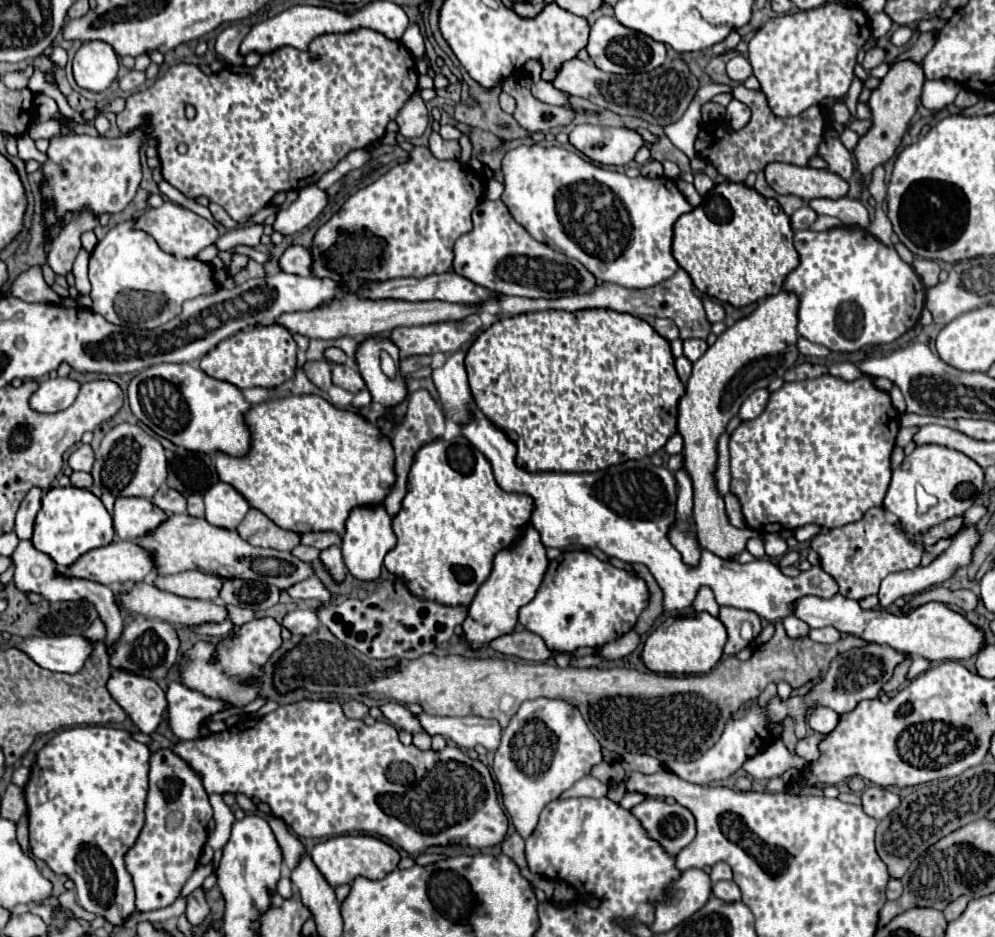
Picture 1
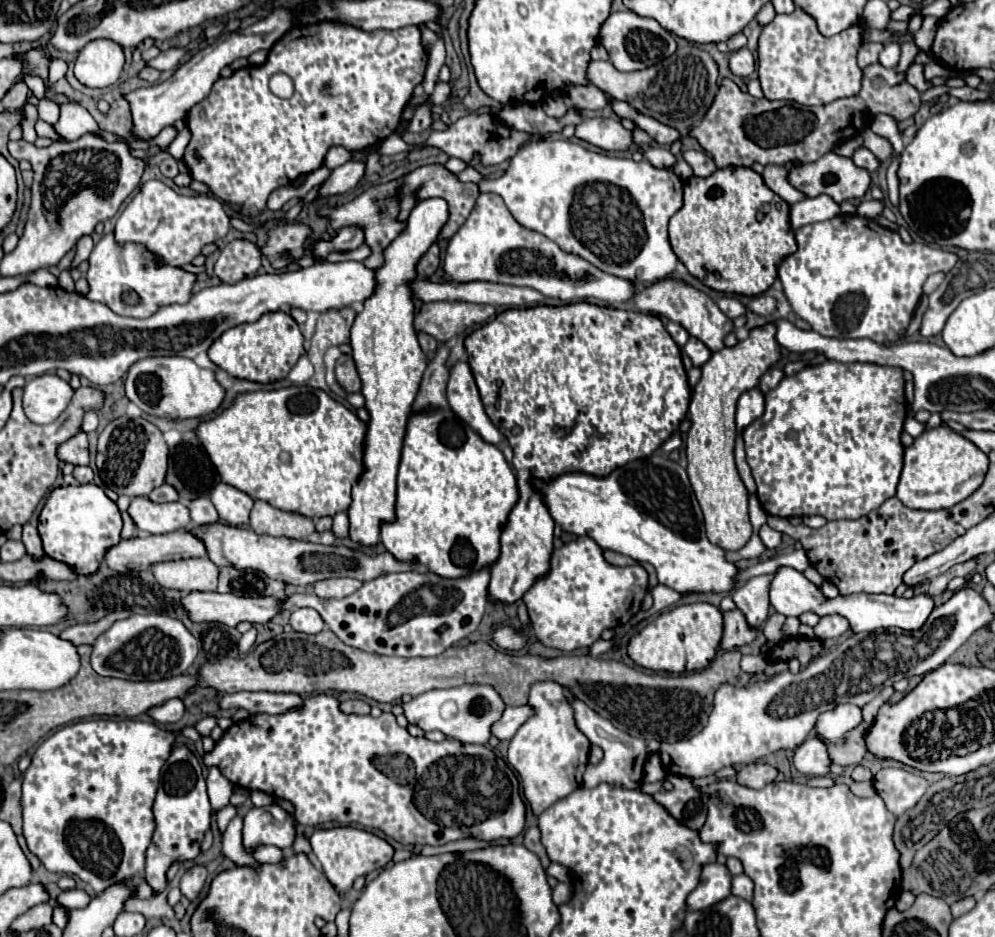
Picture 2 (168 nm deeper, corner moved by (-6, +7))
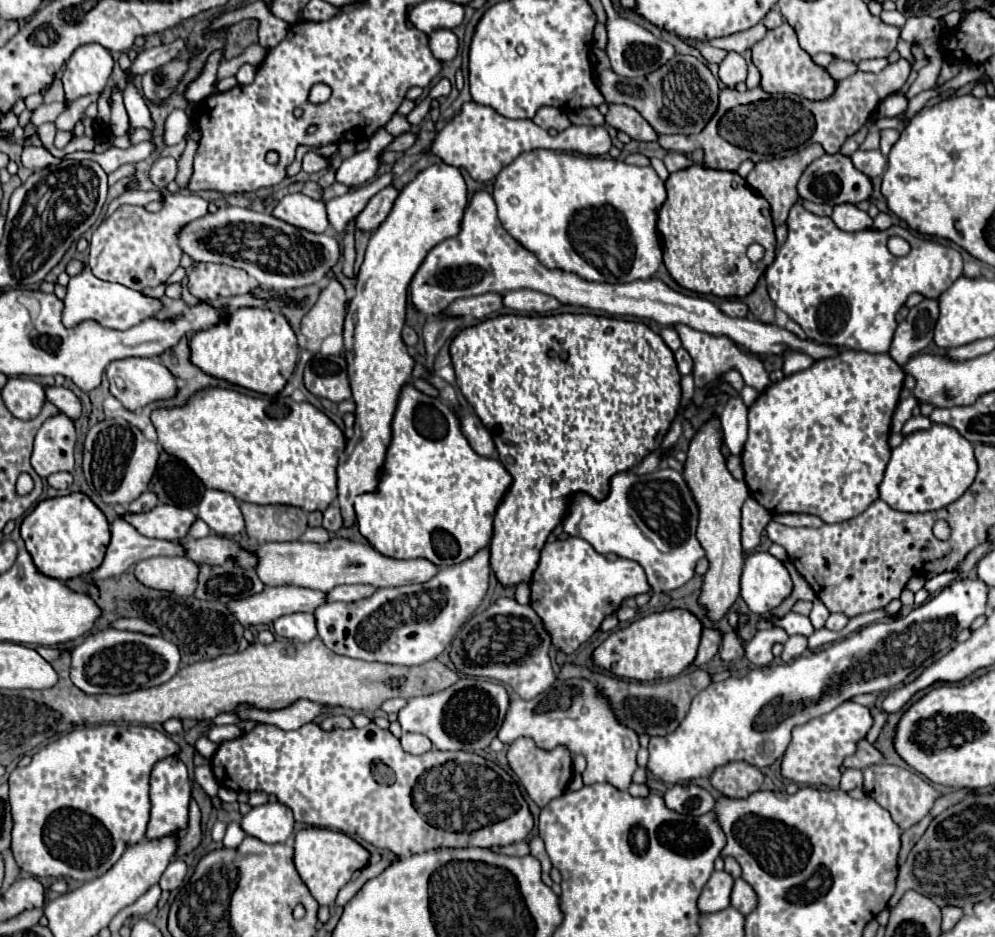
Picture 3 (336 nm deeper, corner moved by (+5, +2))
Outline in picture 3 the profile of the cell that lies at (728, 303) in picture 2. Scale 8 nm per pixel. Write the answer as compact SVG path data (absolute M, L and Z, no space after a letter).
M724 301L720 305L720 309L732 317L746 317L748 315L748 305L742 301Z

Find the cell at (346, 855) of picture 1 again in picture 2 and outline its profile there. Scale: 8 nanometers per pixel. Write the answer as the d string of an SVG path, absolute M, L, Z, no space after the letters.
M351 826L315 830L309 842L313 846L313 854L323 866L327 880L335 886L337 892L347 892L353 886L353 880L357 876L367 876L373 870L385 868L393 860L393 852L395 852L387 840L375 836L373 832L351 828Z

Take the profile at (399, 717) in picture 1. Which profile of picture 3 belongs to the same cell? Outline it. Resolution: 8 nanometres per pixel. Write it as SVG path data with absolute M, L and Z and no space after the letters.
M460 679L452 687L432 693L426 697L412 697L408 705L398 713L402 731L412 731L426 735L432 745L440 751L482 751L488 749L492 739L498 735L506 711L510 705L510 695L500 683Z

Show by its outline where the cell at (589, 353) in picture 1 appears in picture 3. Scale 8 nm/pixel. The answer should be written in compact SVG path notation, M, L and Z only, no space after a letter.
M560 313L560 315L548 315L548 317L528 317L528 315L498 315L492 319L486 319L474 327L462 329L450 343L450 357L456 371L456 385L460 387L464 399L474 407L474 413L484 423L488 433L492 435L492 441L498 449L498 459L506 467L506 471L512 475L512 485L506 491L504 499L500 501L496 515L494 515L494 535L490 541L490 563L492 569L502 585L514 585L522 581L530 581L532 573L538 567L540 551L552 533L556 525L562 523L562 519L568 513L568 507L572 503L572 497L576 493L586 493L596 501L602 501L608 497L610 491L610 479L616 473L634 469L648 453L656 451L664 439L664 435L670 429L670 423L674 421L680 405L680 373L674 361L674 353L666 347L662 337L654 333L650 327L646 327L640 321L626 321L616 317L598 317L598 315L572 315L572 313Z

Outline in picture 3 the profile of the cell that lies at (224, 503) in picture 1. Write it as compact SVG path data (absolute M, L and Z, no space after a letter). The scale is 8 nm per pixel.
M206 489L200 505L198 517L216 533L224 537L238 535L244 531L244 517L240 511L238 501L224 491Z

